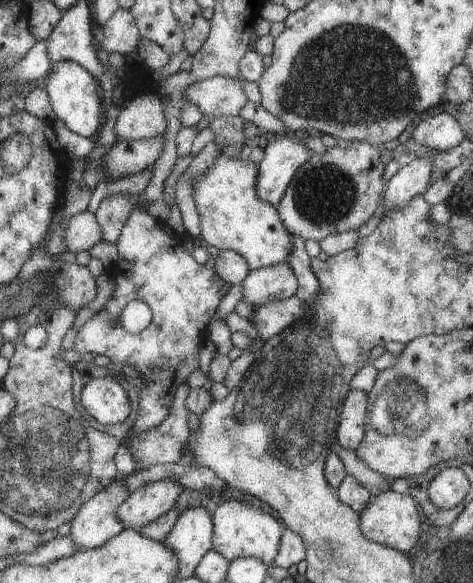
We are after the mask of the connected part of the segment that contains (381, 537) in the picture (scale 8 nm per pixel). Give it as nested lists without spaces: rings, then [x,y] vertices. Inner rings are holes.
[[[385,491],[377,497],[371,497],[360,515],[363,535],[372,542],[395,548],[400,552],[407,552],[419,539],[421,515],[412,495]]]

